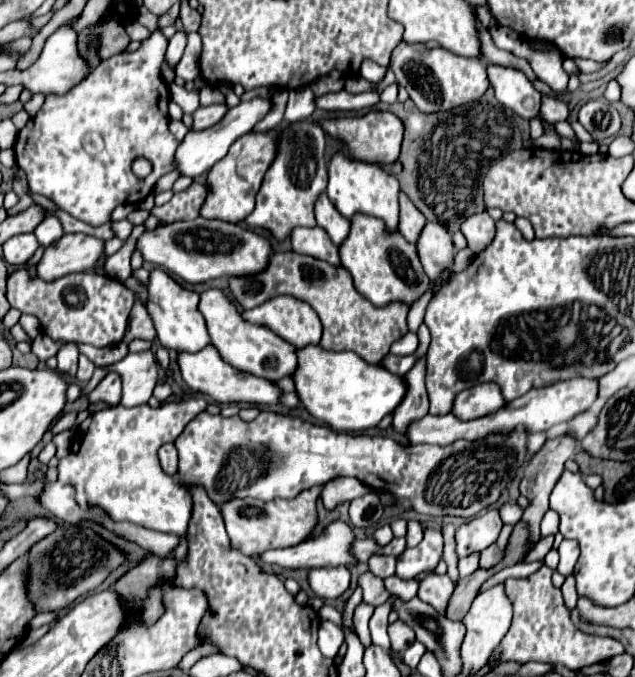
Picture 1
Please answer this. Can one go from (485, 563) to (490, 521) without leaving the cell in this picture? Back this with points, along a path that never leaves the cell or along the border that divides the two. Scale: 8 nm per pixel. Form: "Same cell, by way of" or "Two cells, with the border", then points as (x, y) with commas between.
Two cells, with the border (480, 553), (485, 551), (490, 545), (496, 544), (500, 531), (505, 524)

